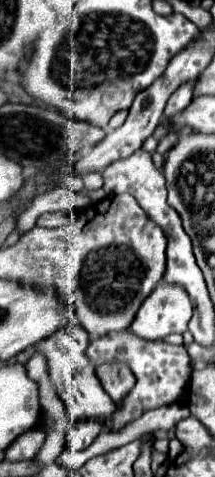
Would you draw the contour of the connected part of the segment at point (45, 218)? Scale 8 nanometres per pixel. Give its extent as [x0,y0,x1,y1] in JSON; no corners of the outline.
[37,212,65,228]

